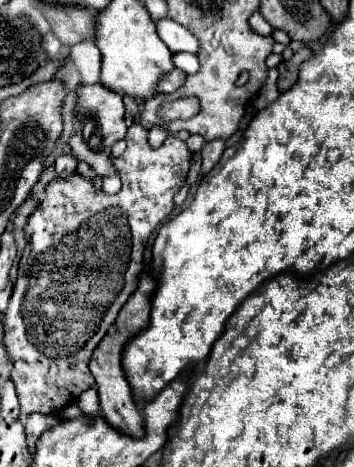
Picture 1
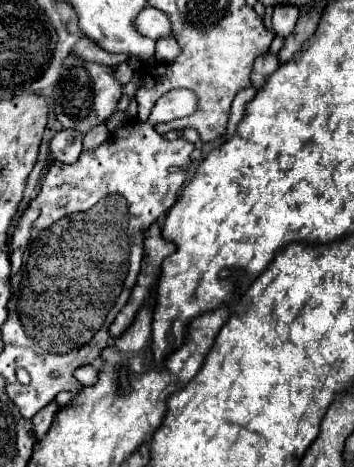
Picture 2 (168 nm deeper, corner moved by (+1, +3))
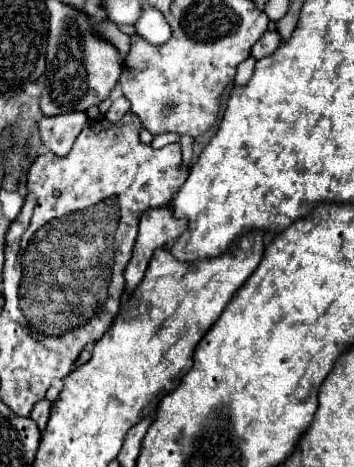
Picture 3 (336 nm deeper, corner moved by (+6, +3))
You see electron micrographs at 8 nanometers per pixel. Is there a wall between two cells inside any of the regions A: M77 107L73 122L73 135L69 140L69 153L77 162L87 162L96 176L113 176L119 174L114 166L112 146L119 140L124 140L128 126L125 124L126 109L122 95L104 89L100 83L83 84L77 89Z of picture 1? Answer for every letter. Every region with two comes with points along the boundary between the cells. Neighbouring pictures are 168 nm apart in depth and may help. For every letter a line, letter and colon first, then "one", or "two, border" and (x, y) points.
A: one

